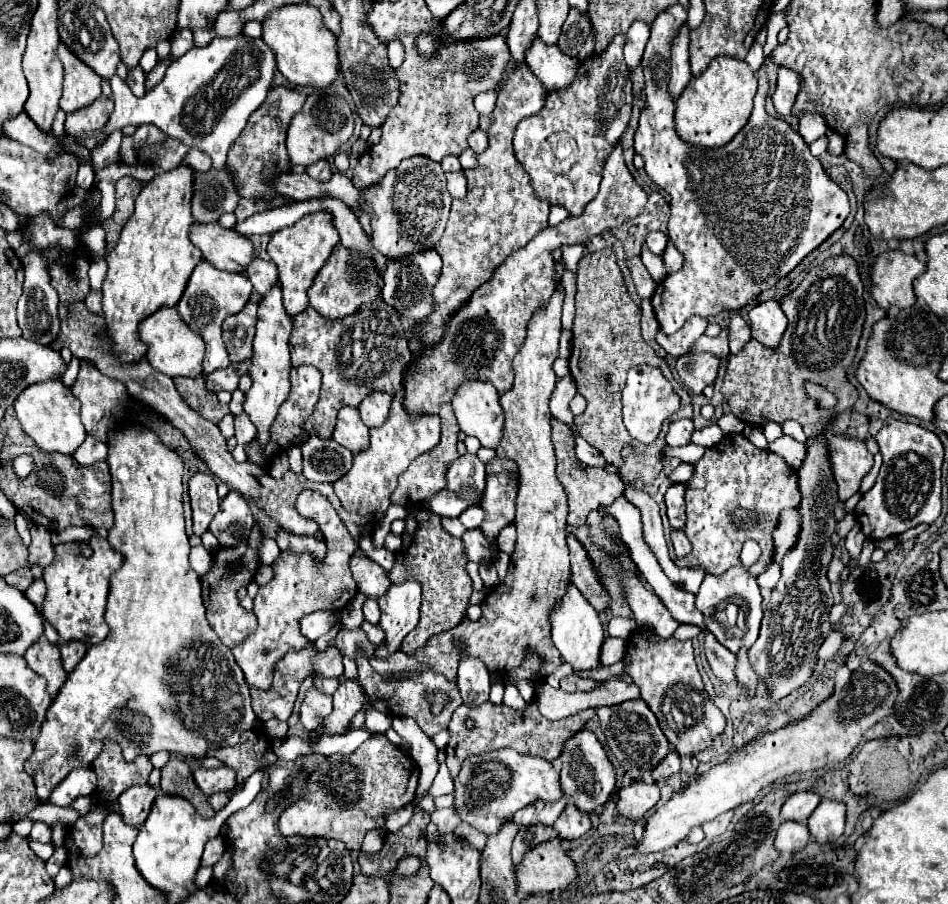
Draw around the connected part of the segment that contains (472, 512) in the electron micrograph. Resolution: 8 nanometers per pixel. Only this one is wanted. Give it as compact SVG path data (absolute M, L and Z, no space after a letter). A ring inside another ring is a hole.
M473 505L473 507L465 509L465 511L459 515L459 521L461 521L467 529L475 529L475 527L479 527L479 525L485 521L485 511L483 511L479 505Z

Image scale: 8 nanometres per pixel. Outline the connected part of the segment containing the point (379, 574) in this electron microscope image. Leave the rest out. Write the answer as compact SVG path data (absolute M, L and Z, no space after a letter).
M353 555L349 565L351 565L353 579L359 585L359 593L365 593L369 599L381 599L389 591L391 581L385 569L381 569L377 563L369 561L367 557Z

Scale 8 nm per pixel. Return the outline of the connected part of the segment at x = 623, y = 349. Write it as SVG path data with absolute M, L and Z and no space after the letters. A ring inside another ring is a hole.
M611 249L587 253L577 267L577 297L575 297L575 323L573 323L573 349L571 349L571 375L577 383L577 391L587 399L587 409L575 419L577 431L581 437L599 449L599 453L605 457L607 463L617 467L617 473L635 485L649 487L659 473L663 471L663 465L667 461L667 455L663 453L665 449L665 435L667 435L667 423L663 425L663 431L659 433L657 441L651 445L641 445L631 439L629 431L625 429L621 421L621 391L625 387L625 375L629 367L633 367L637 361L647 363L647 365L657 365L665 377L673 383L673 389L677 389L681 397L681 409L673 413L675 419L693 419L693 407L691 407L691 397L683 389L679 381L673 379L673 373L667 365L665 359L657 357L655 351L643 341L641 337L641 309L633 303L629 297L625 285L623 285L623 275L617 267L615 253ZM625 445L635 445L637 447L637 457L631 455L627 459L621 457L621 449Z

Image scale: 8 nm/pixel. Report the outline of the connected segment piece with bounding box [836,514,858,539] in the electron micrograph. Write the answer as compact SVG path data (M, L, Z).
M846 514L845 517L838 522L836 527L836 533L839 535L840 539L845 539L848 532L857 524L856 515Z

